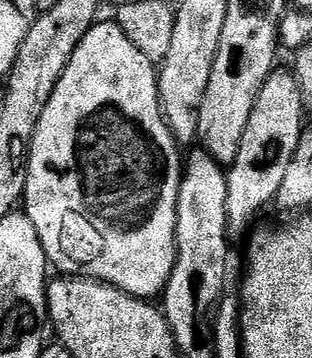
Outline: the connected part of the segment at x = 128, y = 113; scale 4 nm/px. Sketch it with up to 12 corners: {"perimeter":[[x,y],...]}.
{"perimeter":[[115,21],[78,44],[22,210],[61,275],[145,300],[181,147]]}

